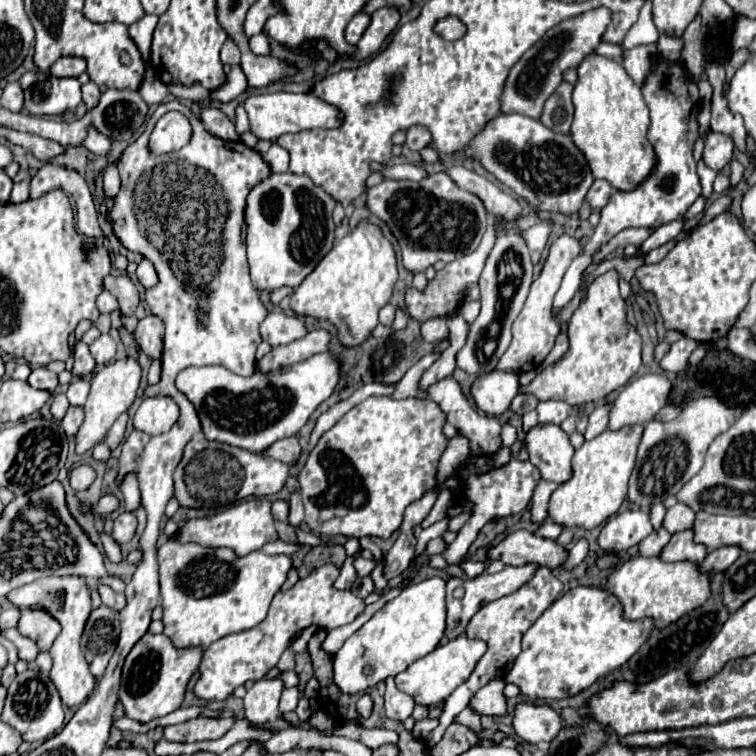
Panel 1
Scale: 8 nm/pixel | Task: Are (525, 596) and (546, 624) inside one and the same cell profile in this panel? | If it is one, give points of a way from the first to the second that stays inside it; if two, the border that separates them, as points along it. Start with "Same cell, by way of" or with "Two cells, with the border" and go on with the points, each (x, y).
Two cells, with the border (521, 653), (522, 639), (527, 630), (533, 626), (537, 618), (564, 591)

